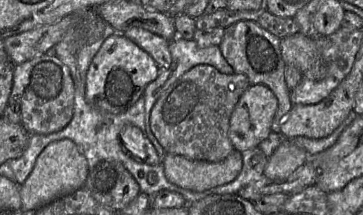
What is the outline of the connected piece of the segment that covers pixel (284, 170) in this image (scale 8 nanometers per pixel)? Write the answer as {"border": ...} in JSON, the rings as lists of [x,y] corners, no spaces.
{"border":[[[286,138],[268,157],[264,176],[272,180],[285,179],[307,160],[307,152]]]}

